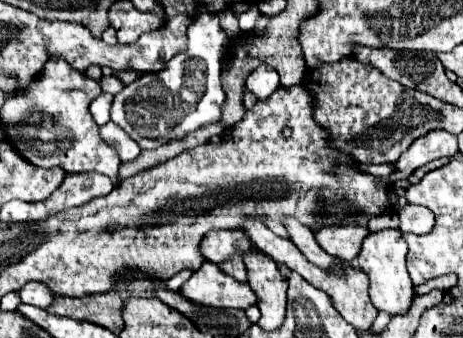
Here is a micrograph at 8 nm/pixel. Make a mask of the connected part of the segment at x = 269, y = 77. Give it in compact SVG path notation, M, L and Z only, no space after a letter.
M258 65L250 77L246 79L246 87L258 97L270 97L270 93L274 93L274 89L280 87L280 77L278 73L270 67L270 65Z

